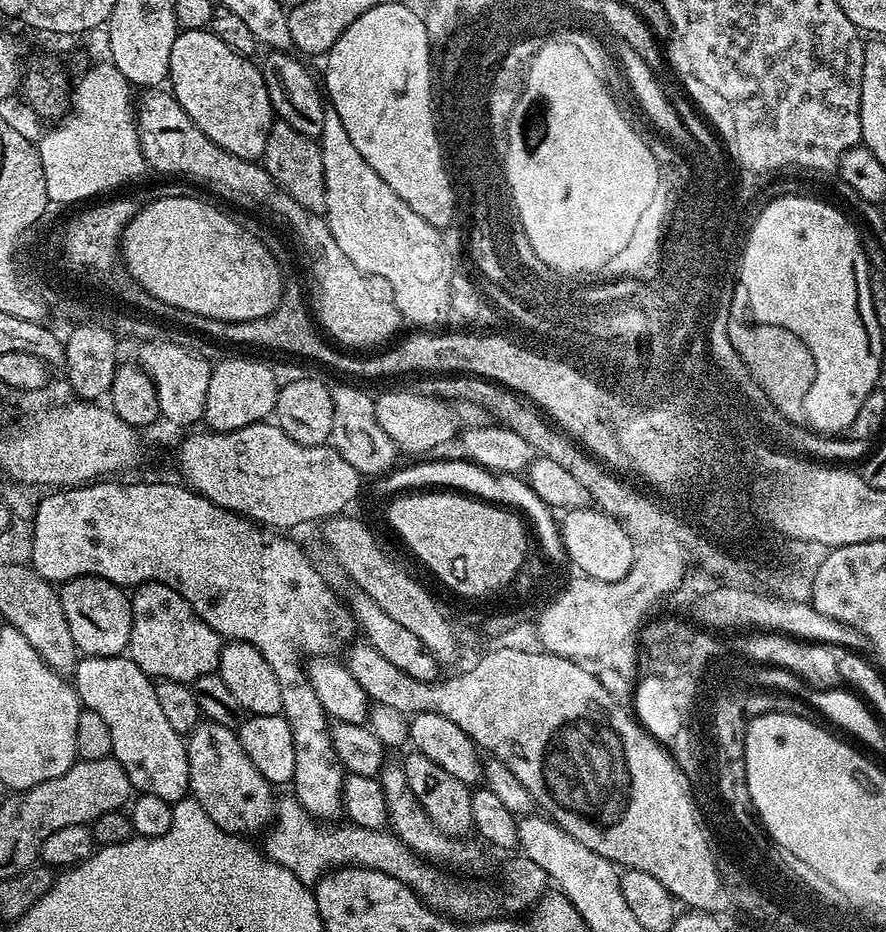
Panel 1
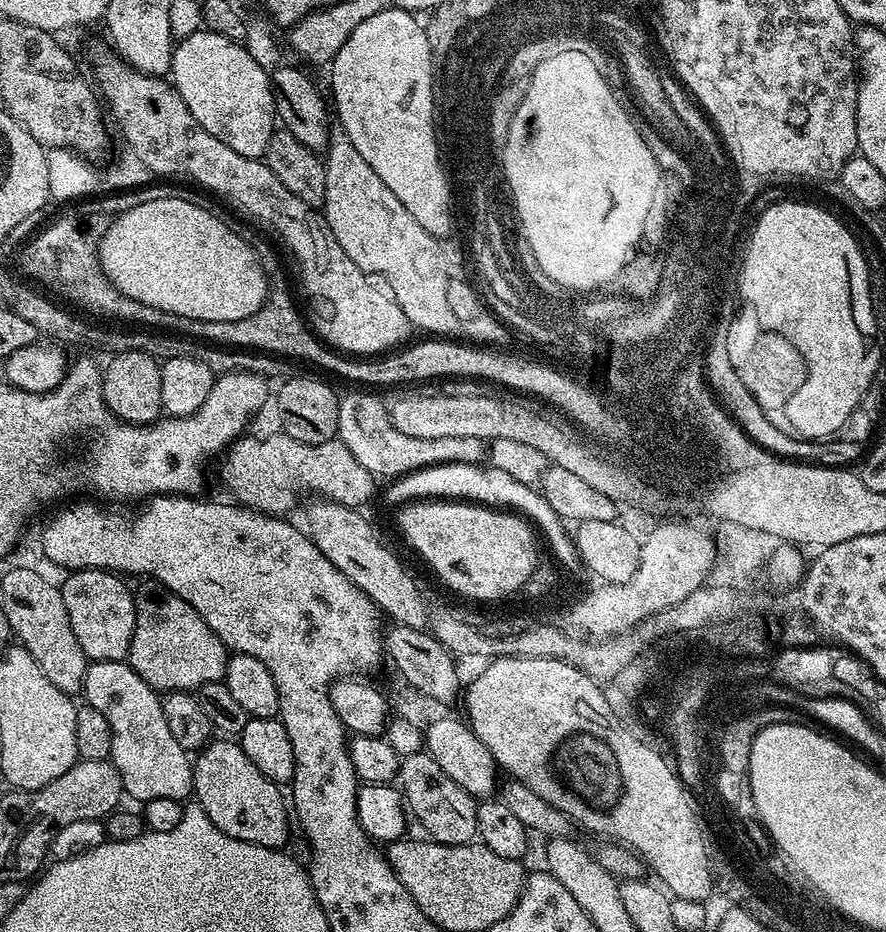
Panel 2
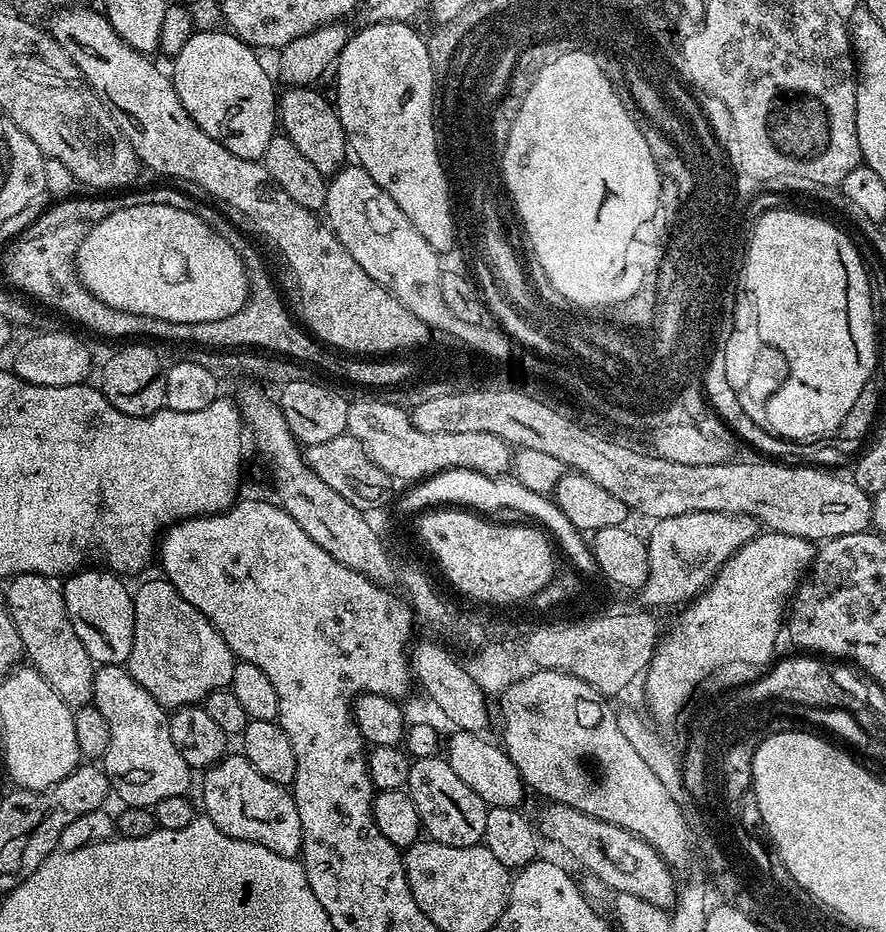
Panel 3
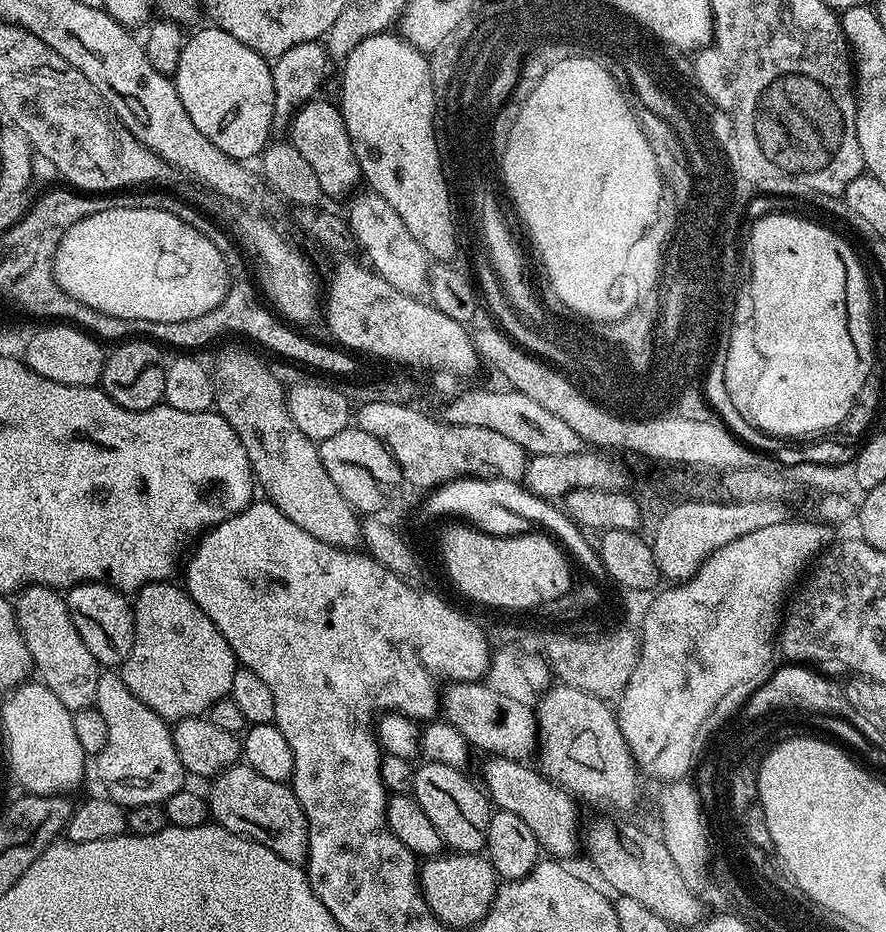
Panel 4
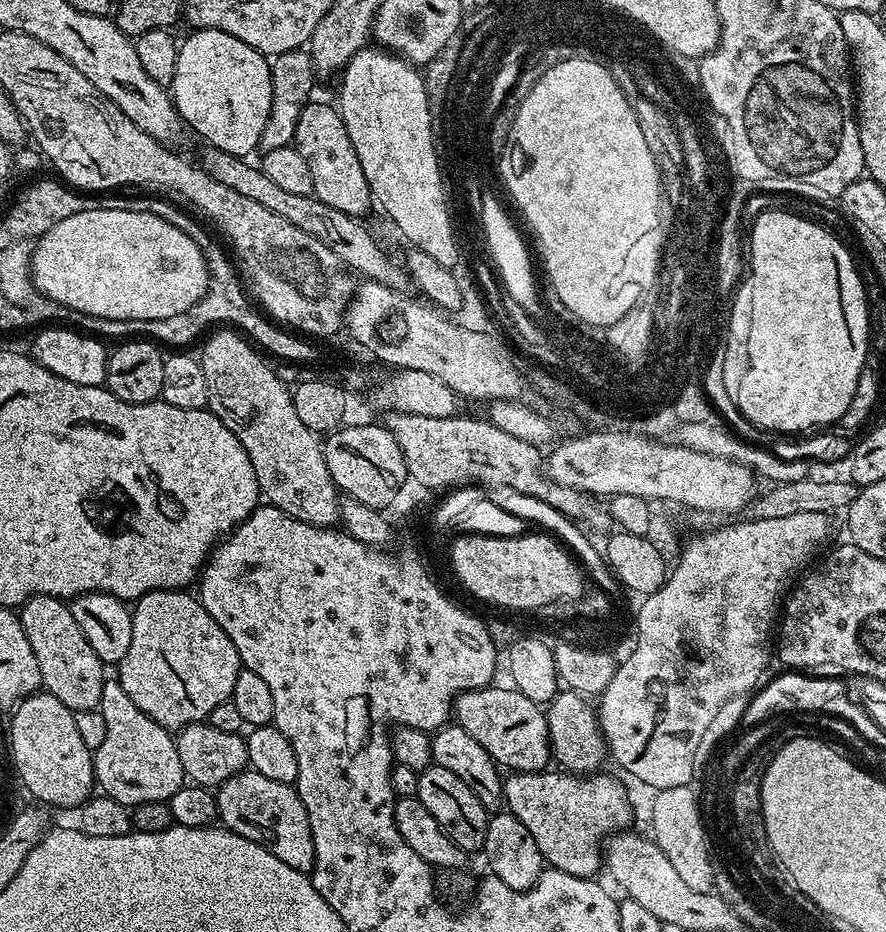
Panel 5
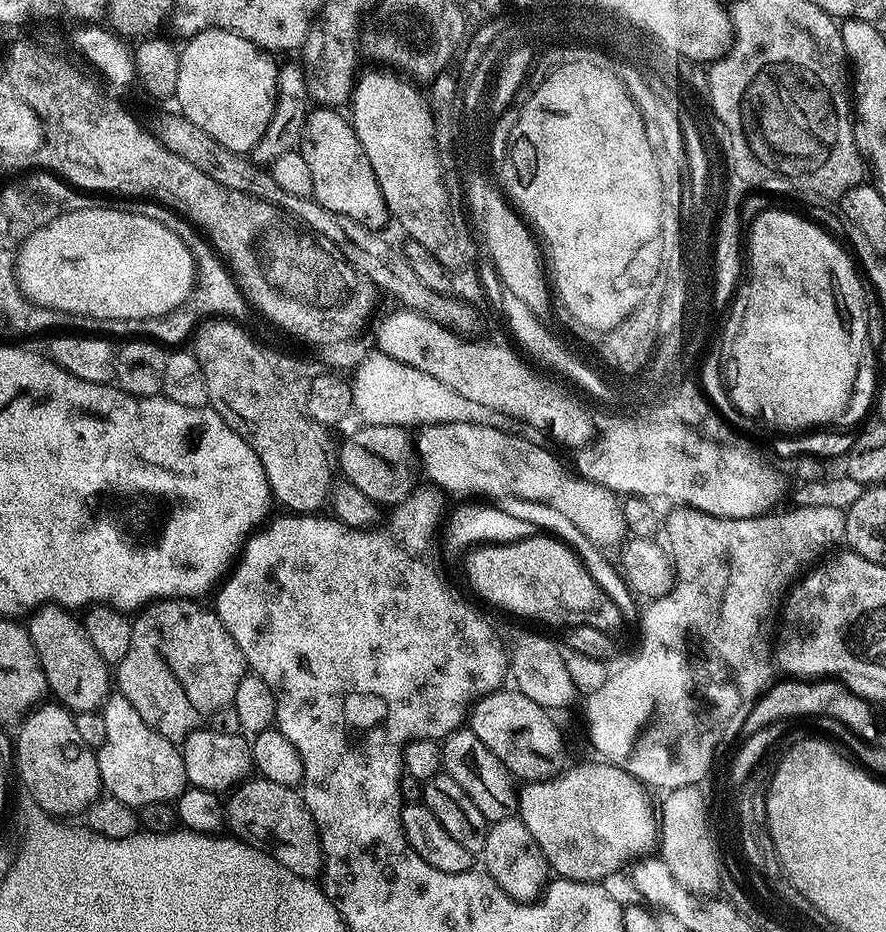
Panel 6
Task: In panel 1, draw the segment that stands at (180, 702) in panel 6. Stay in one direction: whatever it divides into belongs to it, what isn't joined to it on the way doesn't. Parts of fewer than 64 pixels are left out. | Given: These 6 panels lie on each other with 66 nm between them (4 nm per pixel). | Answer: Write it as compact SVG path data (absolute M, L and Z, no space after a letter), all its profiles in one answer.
M149 582L139 585L131 593L130 599L132 601L132 625L126 655L145 674L161 680L173 680L179 684L191 685L193 680L211 676L219 669L222 637L189 606L186 598L179 596L170 586Z

